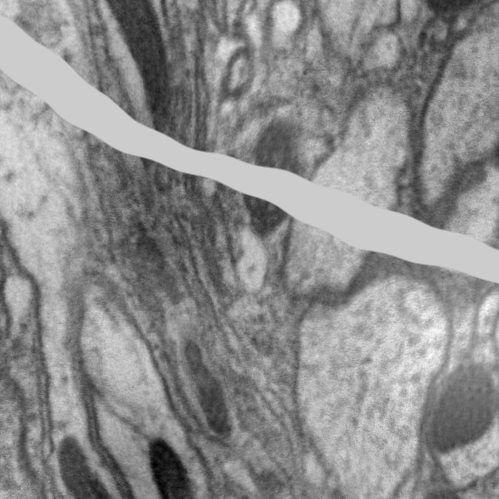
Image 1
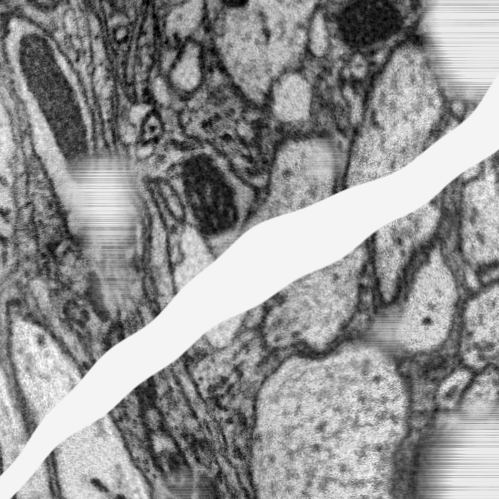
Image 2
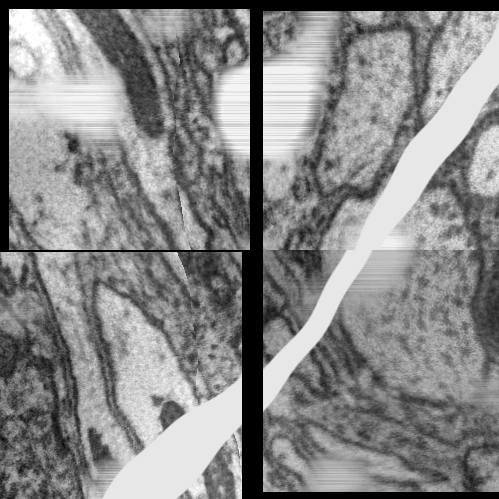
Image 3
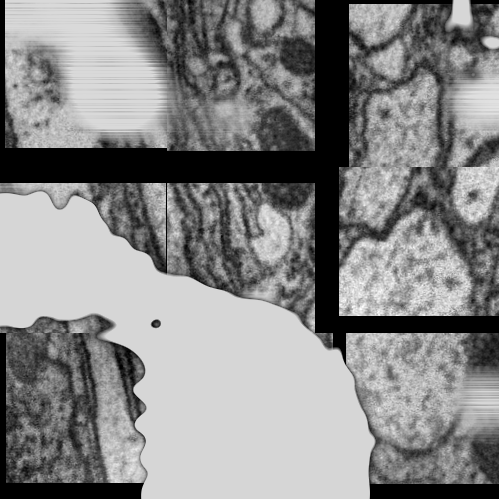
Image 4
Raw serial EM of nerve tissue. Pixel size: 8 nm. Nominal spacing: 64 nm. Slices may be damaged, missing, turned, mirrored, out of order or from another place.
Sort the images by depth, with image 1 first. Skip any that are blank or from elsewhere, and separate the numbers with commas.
1, 2, 3, 4

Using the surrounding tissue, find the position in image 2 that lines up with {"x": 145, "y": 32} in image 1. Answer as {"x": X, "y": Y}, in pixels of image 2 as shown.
{"x": 69, "y": 124}

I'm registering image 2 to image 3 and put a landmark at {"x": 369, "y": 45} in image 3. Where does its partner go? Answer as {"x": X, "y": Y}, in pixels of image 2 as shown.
{"x": 292, "y": 145}

